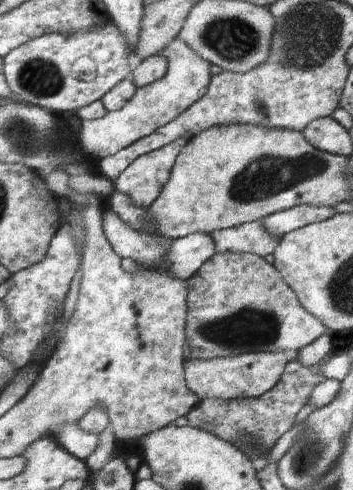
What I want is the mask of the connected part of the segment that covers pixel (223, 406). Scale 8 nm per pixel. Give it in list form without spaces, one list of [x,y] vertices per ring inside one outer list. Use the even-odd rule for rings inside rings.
[[[290,355],[279,382],[271,390],[260,397],[234,399],[207,397],[200,399],[200,402],[187,415],[188,424],[234,444],[249,460],[257,463],[258,457],[269,451],[277,439],[293,426],[295,416],[310,400],[312,390],[325,379],[320,373],[321,365],[321,363],[317,363],[305,366],[296,360],[296,355]],[[245,434],[251,436],[251,443],[240,441],[240,437]]]

